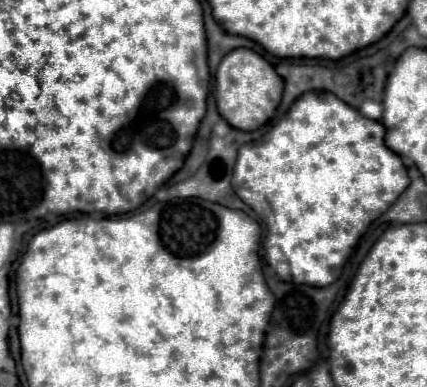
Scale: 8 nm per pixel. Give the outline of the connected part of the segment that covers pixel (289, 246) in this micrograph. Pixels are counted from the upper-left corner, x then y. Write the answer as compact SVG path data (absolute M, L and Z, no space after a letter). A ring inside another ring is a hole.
M305 92L293 102L285 118L277 121L260 140L241 146L231 184L235 194L261 218L269 214L263 248L267 252L267 262L281 280L309 286L327 286L337 280L335 270L347 262L363 236L365 226L383 214L409 186L407 168L401 156L385 146L383 136L385 126L381 122L363 118L335 94ZM277 206L283 212L279 226L273 218Z

